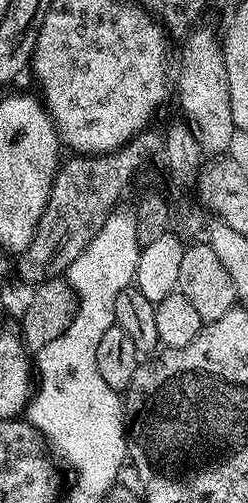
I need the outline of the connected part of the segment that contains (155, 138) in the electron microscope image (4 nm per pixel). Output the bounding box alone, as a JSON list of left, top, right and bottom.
[17,129,164,285]

